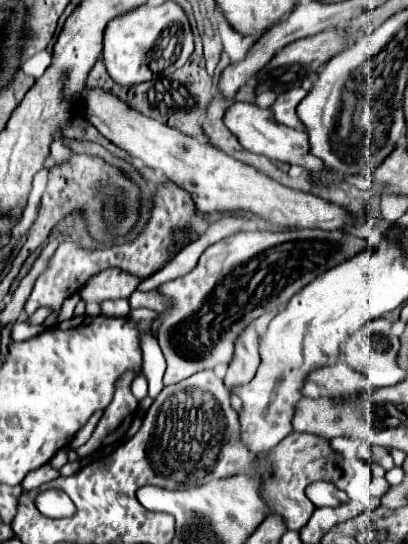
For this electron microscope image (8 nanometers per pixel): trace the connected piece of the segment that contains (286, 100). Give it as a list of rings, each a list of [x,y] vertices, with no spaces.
[[[289,89],[287,93],[281,93],[273,105],[273,113],[275,113],[275,119],[287,127],[293,127],[293,129],[303,129],[303,123],[299,121],[297,113],[295,113],[295,107],[299,105],[299,101],[307,95],[305,89]]]

